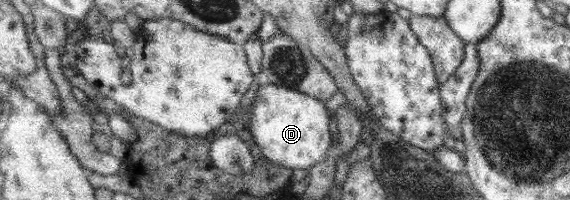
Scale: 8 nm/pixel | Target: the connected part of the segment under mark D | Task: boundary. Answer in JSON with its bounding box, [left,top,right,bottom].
[249,82,334,169]

